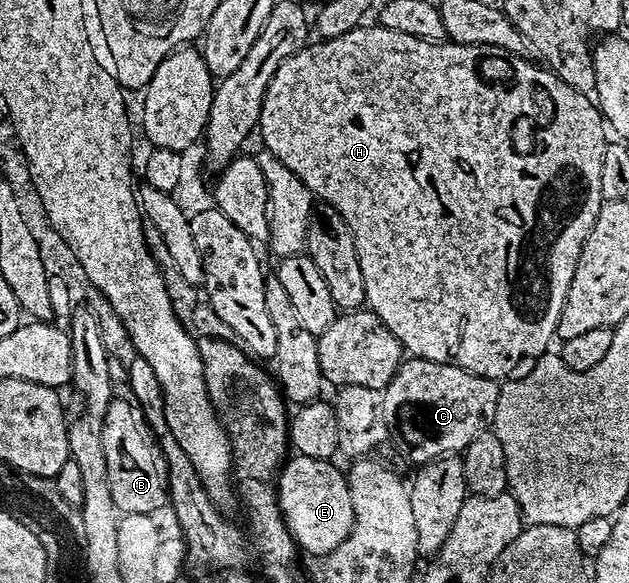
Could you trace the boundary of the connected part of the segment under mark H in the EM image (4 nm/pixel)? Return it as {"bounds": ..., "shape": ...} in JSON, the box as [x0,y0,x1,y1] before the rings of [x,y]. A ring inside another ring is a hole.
{"bounds":[257,25,607,381],"shape":[[[362,25],[334,39],[321,39],[316,41],[317,43],[310,42],[279,65],[274,76],[271,77],[270,84],[267,85],[261,115],[258,117],[257,126],[259,135],[261,133],[261,139],[265,142],[262,143],[264,150],[270,151],[279,161],[283,161],[283,165],[287,165],[287,169],[291,169],[291,173],[295,173],[295,177],[299,177],[299,181],[303,181],[303,185],[307,185],[314,200],[331,205],[337,210],[339,217],[343,217],[343,221],[347,221],[347,225],[351,229],[351,237],[355,237],[359,269],[363,269],[363,289],[368,310],[374,311],[379,317],[379,321],[383,321],[383,325],[387,325],[387,329],[391,329],[391,333],[395,333],[402,348],[410,356],[436,363],[450,363],[459,369],[488,379],[498,381],[522,379],[524,375],[531,373],[531,369],[537,364],[539,357],[543,357],[550,350],[549,342],[554,342],[559,317],[563,313],[563,305],[567,301],[567,289],[571,289],[571,277],[575,277],[575,265],[579,265],[579,253],[583,253],[583,245],[599,217],[599,209],[603,202],[600,193],[603,157],[607,144],[607,137],[605,137],[607,124],[602,116],[601,108],[589,95],[571,89],[571,85],[567,85],[567,81],[557,78],[544,66],[538,65],[536,62],[534,62],[535,64],[528,63],[523,59],[525,57],[518,52],[482,43],[455,43],[452,41],[428,43],[419,37],[411,37],[411,33],[395,33],[395,29],[387,29],[380,25],[372,26]]]}

